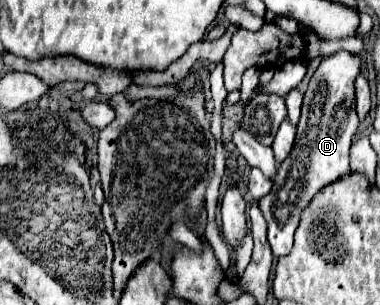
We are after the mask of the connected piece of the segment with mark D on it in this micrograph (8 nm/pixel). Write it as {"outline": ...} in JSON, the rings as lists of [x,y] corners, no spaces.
{"outline":[[[337,50],[335,54],[321,60],[307,84],[293,150],[287,160],[279,164],[271,192],[259,200],[261,212],[269,224],[267,238],[277,258],[289,254],[295,228],[299,226],[299,216],[313,200],[315,192],[349,174],[349,146],[359,126],[355,112],[355,76],[359,76],[361,64],[363,62],[357,54]]]}

